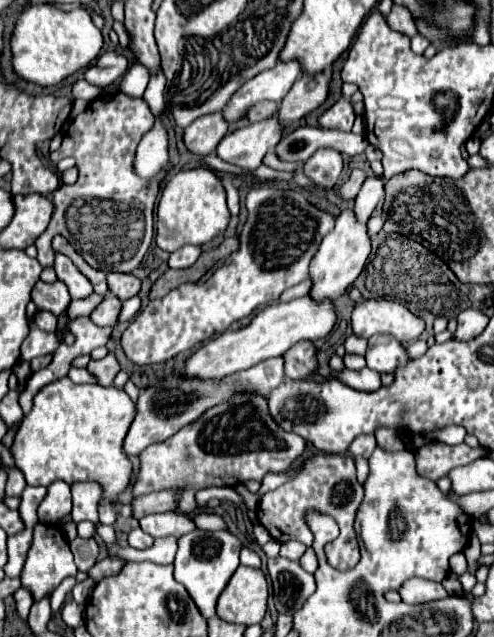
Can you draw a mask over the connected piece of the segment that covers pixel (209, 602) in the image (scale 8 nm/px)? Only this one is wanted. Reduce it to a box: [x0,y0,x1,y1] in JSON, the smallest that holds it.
[175,530,241,620]

